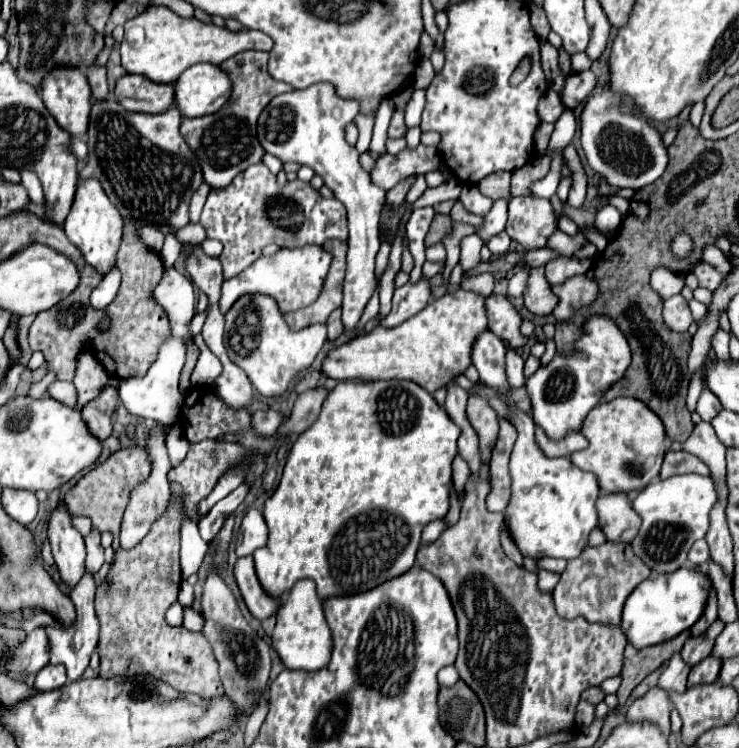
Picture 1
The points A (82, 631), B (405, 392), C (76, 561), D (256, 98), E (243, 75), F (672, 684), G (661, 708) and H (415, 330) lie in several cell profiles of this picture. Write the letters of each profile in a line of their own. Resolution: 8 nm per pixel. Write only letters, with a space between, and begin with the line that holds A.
A
B
C
D E
F
G
H

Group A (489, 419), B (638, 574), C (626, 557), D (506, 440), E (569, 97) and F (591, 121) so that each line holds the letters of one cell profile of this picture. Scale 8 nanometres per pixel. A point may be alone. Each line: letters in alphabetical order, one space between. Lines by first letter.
A
B C
D
E
F

